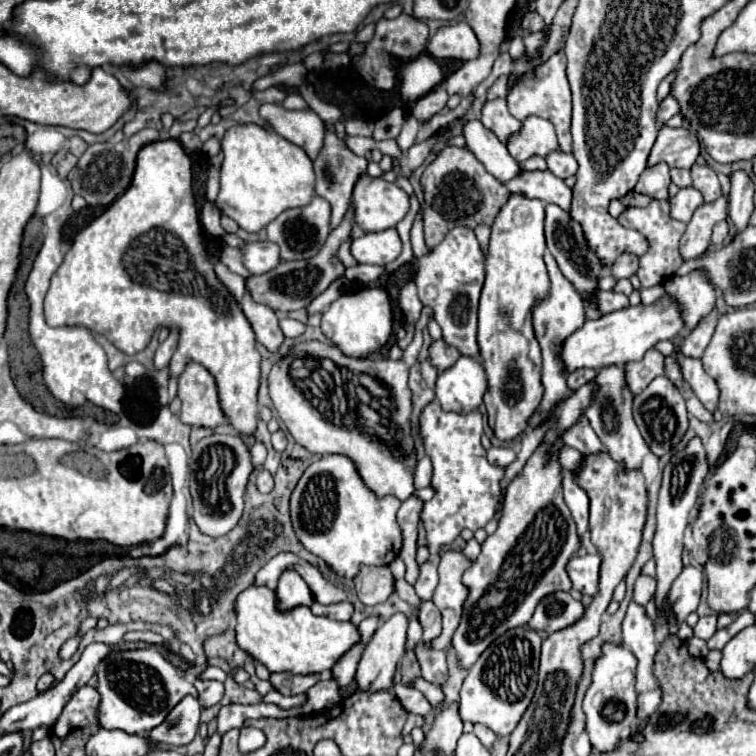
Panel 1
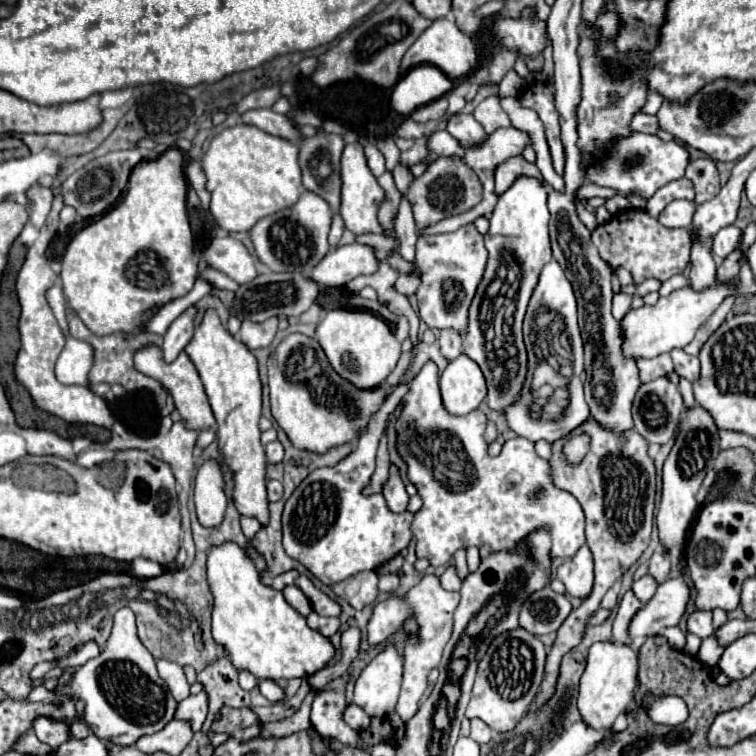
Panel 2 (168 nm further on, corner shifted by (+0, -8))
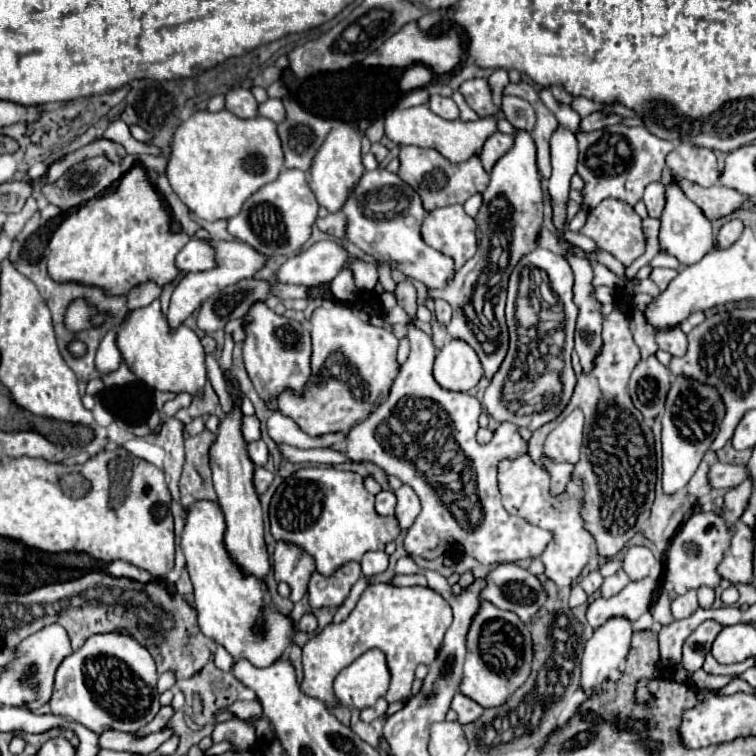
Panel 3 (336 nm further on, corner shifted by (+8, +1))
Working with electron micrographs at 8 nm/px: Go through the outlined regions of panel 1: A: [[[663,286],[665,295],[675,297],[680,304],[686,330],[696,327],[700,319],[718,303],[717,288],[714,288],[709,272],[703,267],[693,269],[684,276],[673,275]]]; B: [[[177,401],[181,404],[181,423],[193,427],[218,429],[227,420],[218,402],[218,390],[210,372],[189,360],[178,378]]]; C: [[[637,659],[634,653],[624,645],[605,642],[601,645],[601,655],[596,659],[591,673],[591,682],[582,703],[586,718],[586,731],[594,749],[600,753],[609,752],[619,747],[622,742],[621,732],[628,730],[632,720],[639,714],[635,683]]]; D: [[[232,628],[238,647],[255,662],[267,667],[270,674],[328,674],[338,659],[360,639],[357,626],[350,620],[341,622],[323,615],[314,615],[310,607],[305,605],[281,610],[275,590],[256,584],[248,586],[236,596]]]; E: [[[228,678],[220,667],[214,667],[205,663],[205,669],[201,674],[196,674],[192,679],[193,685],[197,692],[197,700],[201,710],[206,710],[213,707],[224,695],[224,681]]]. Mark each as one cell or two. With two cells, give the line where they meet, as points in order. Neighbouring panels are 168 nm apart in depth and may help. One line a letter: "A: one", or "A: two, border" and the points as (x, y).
A: one
B: one
C: one
D: one
E: two, border (193, 679), (215, 679), (223, 683)

